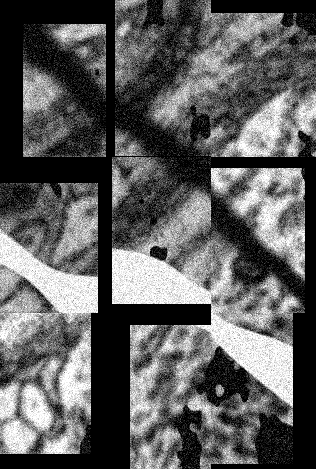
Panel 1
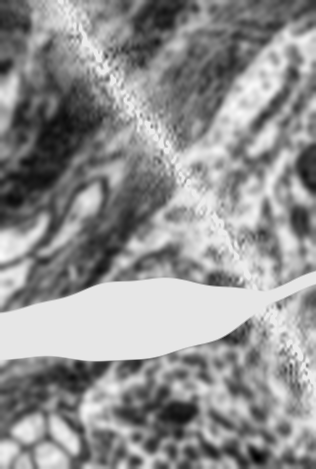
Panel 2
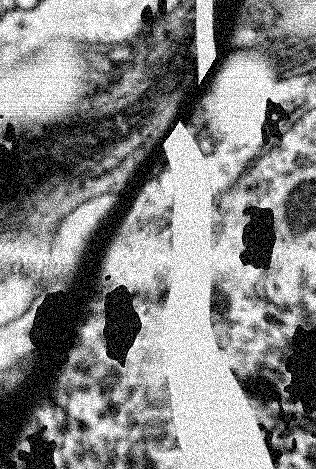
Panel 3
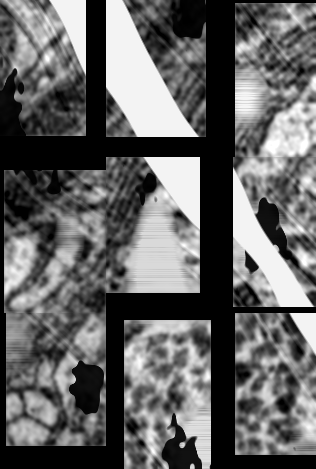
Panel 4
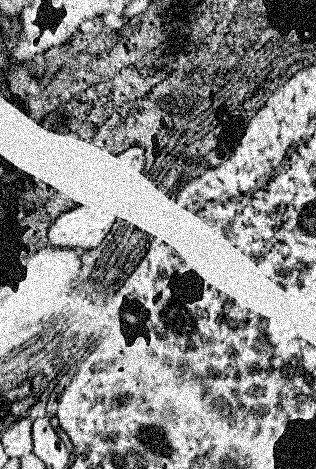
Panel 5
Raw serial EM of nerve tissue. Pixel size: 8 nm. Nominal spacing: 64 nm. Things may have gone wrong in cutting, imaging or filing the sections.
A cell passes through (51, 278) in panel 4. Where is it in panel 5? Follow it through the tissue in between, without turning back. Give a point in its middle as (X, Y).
(81, 229)

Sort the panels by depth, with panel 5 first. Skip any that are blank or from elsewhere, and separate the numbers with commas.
5, 3, 1, 2, 4

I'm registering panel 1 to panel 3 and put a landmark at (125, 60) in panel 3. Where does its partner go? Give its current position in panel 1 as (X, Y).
(122, 43)

